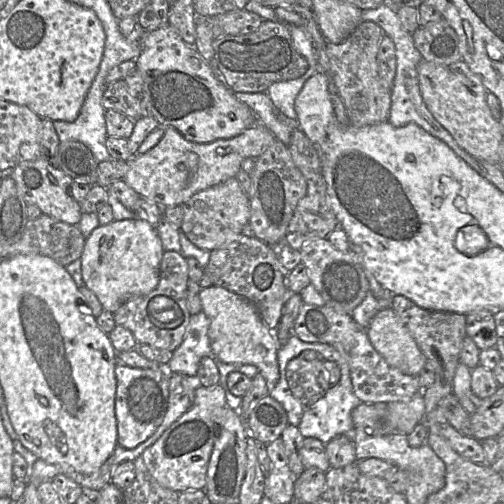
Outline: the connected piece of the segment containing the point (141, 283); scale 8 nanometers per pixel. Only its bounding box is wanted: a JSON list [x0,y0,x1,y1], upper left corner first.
[80,218,163,314]

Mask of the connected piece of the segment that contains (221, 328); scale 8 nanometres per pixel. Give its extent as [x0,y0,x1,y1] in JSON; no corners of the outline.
[199,285,280,391]

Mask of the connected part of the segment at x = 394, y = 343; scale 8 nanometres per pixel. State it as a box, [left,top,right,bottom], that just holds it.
[366,306,427,375]

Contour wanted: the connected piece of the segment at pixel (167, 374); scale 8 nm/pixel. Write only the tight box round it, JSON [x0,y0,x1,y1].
[115,363,173,449]

